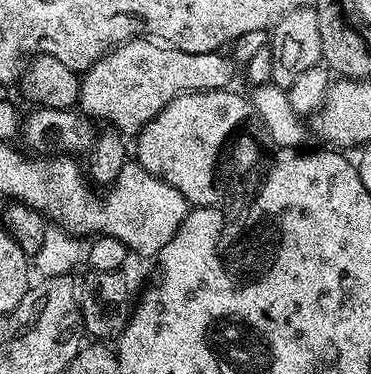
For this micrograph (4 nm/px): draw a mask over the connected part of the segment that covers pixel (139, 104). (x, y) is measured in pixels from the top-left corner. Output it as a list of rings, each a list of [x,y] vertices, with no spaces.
[[[135,39],[116,45],[103,57],[94,62],[81,74],[78,82],[78,105],[87,118],[103,117],[106,121],[115,121],[123,134],[133,134],[149,123],[179,93],[200,93],[207,90],[225,89],[231,84],[230,76],[234,73],[235,62],[221,52],[185,53],[154,39]]]

